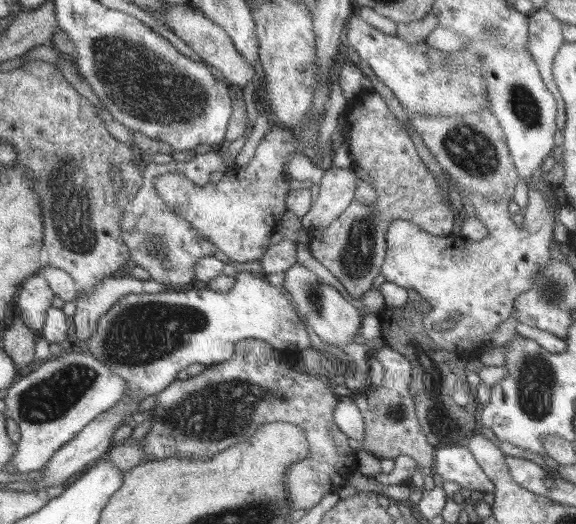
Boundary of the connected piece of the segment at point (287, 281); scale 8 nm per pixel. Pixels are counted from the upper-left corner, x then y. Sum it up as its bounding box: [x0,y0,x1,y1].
[282,262,363,348]

